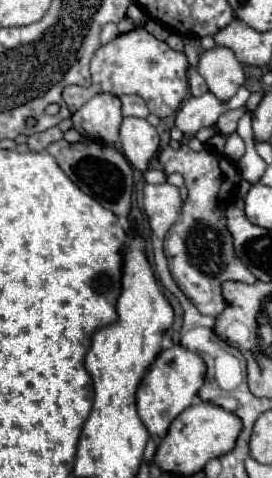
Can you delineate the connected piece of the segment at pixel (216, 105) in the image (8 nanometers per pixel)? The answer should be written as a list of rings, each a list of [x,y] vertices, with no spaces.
[[[241,86],[237,90],[237,94],[227,102],[217,100],[211,92],[207,92],[203,96],[197,96],[197,98],[189,98],[179,108],[179,112],[175,116],[175,126],[187,136],[195,136],[201,128],[213,126],[223,112],[245,106],[247,98],[249,98],[249,90],[245,86]]]

